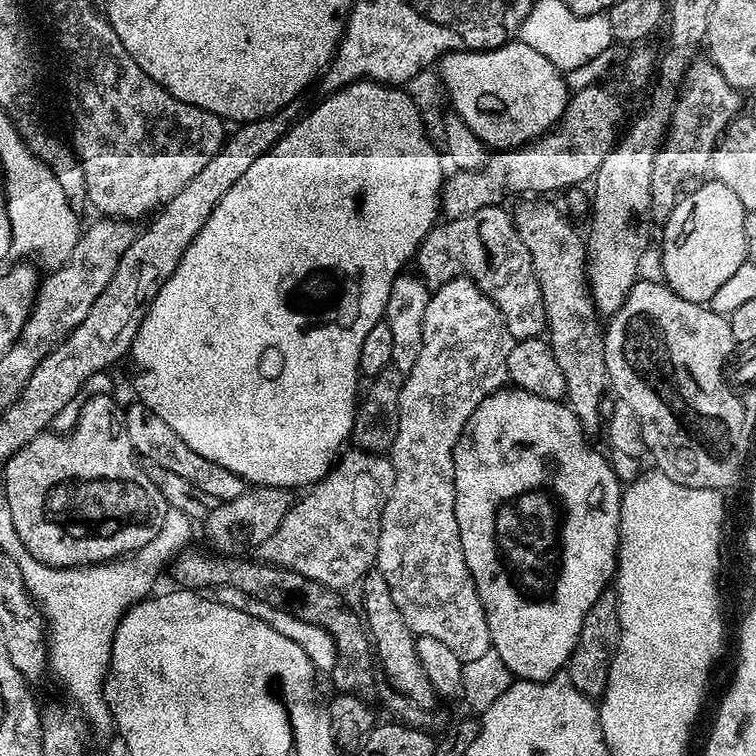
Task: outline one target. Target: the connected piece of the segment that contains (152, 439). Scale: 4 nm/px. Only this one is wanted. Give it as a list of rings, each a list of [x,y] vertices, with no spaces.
[[[137,402],[131,404],[126,409],[126,430],[130,434],[132,447],[136,449],[141,457],[149,456],[147,459],[158,466],[166,466],[166,470],[174,470],[174,474],[187,478],[188,481],[194,482],[206,494],[214,494],[218,502],[233,500],[238,498],[246,490],[246,481],[238,474],[226,470],[226,466],[218,466],[218,462],[210,462],[210,458],[202,458],[195,450],[190,450],[178,434],[164,421],[154,414],[154,410],[149,404]]]

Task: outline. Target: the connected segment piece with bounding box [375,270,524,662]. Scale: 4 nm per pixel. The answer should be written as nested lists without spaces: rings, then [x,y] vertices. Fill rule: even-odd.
[[[473,270],[447,275],[440,282],[438,299],[434,302],[429,333],[426,338],[426,350],[422,353],[422,358],[418,358],[418,362],[411,365],[408,381],[404,383],[404,409],[398,422],[398,438],[394,438],[394,446],[390,453],[392,464],[396,467],[396,481],[394,482],[394,490],[390,494],[382,514],[375,567],[379,568],[385,575],[386,583],[390,586],[390,594],[393,595],[398,608],[402,610],[402,615],[409,623],[410,630],[416,636],[429,636],[430,638],[438,638],[438,642],[446,642],[446,646],[450,646],[450,650],[454,650],[454,654],[458,654],[458,658],[464,662],[474,662],[474,658],[482,658],[482,654],[490,651],[492,639],[490,638],[490,626],[486,620],[480,595],[474,586],[474,578],[466,566],[466,554],[462,554],[462,538],[458,530],[458,518],[454,514],[454,494],[456,493],[454,490],[454,450],[458,438],[462,434],[466,422],[474,414],[474,410],[478,410],[478,406],[482,406],[482,402],[486,402],[488,395],[499,388],[500,385],[511,384],[517,379],[516,352],[523,343],[519,330],[516,328],[513,312],[488,278]]]

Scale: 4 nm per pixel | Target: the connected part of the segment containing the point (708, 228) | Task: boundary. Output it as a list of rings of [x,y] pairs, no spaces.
[[[718,178],[701,184],[682,202],[678,214],[666,229],[670,271],[673,274],[675,295],[686,302],[707,305],[710,298],[726,283],[734,278],[738,270],[749,263],[747,250],[747,222],[749,219],[742,198]]]

